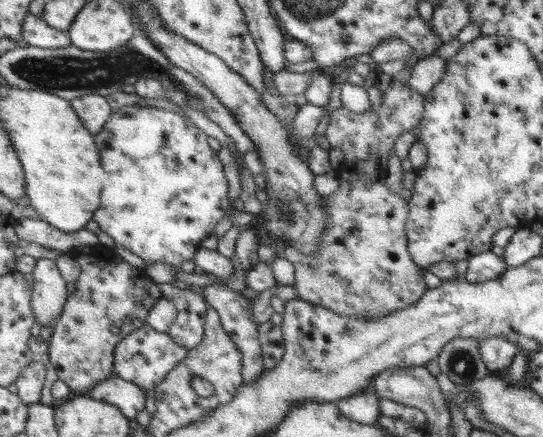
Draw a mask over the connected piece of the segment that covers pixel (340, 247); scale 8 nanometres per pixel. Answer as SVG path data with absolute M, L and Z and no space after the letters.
M395 77L388 84L384 98L378 109L367 109L364 113L350 111L346 107L338 108L329 113L329 124L324 136L331 148L340 149L344 160L336 169L340 180L340 189L331 195L323 196L323 206L327 209L329 222L321 240L322 247L316 254L306 256L293 244L286 246L284 259L292 261L296 269L296 290L300 300L337 311L340 315L350 318L376 320L391 311L409 307L421 299L424 289L422 277L418 275L412 257L406 253L407 239L404 239L406 217L406 201L399 194L390 193L384 187L386 177L386 159L388 151L396 138L404 132L410 132L418 125L422 117L422 97L414 91L401 77Z

